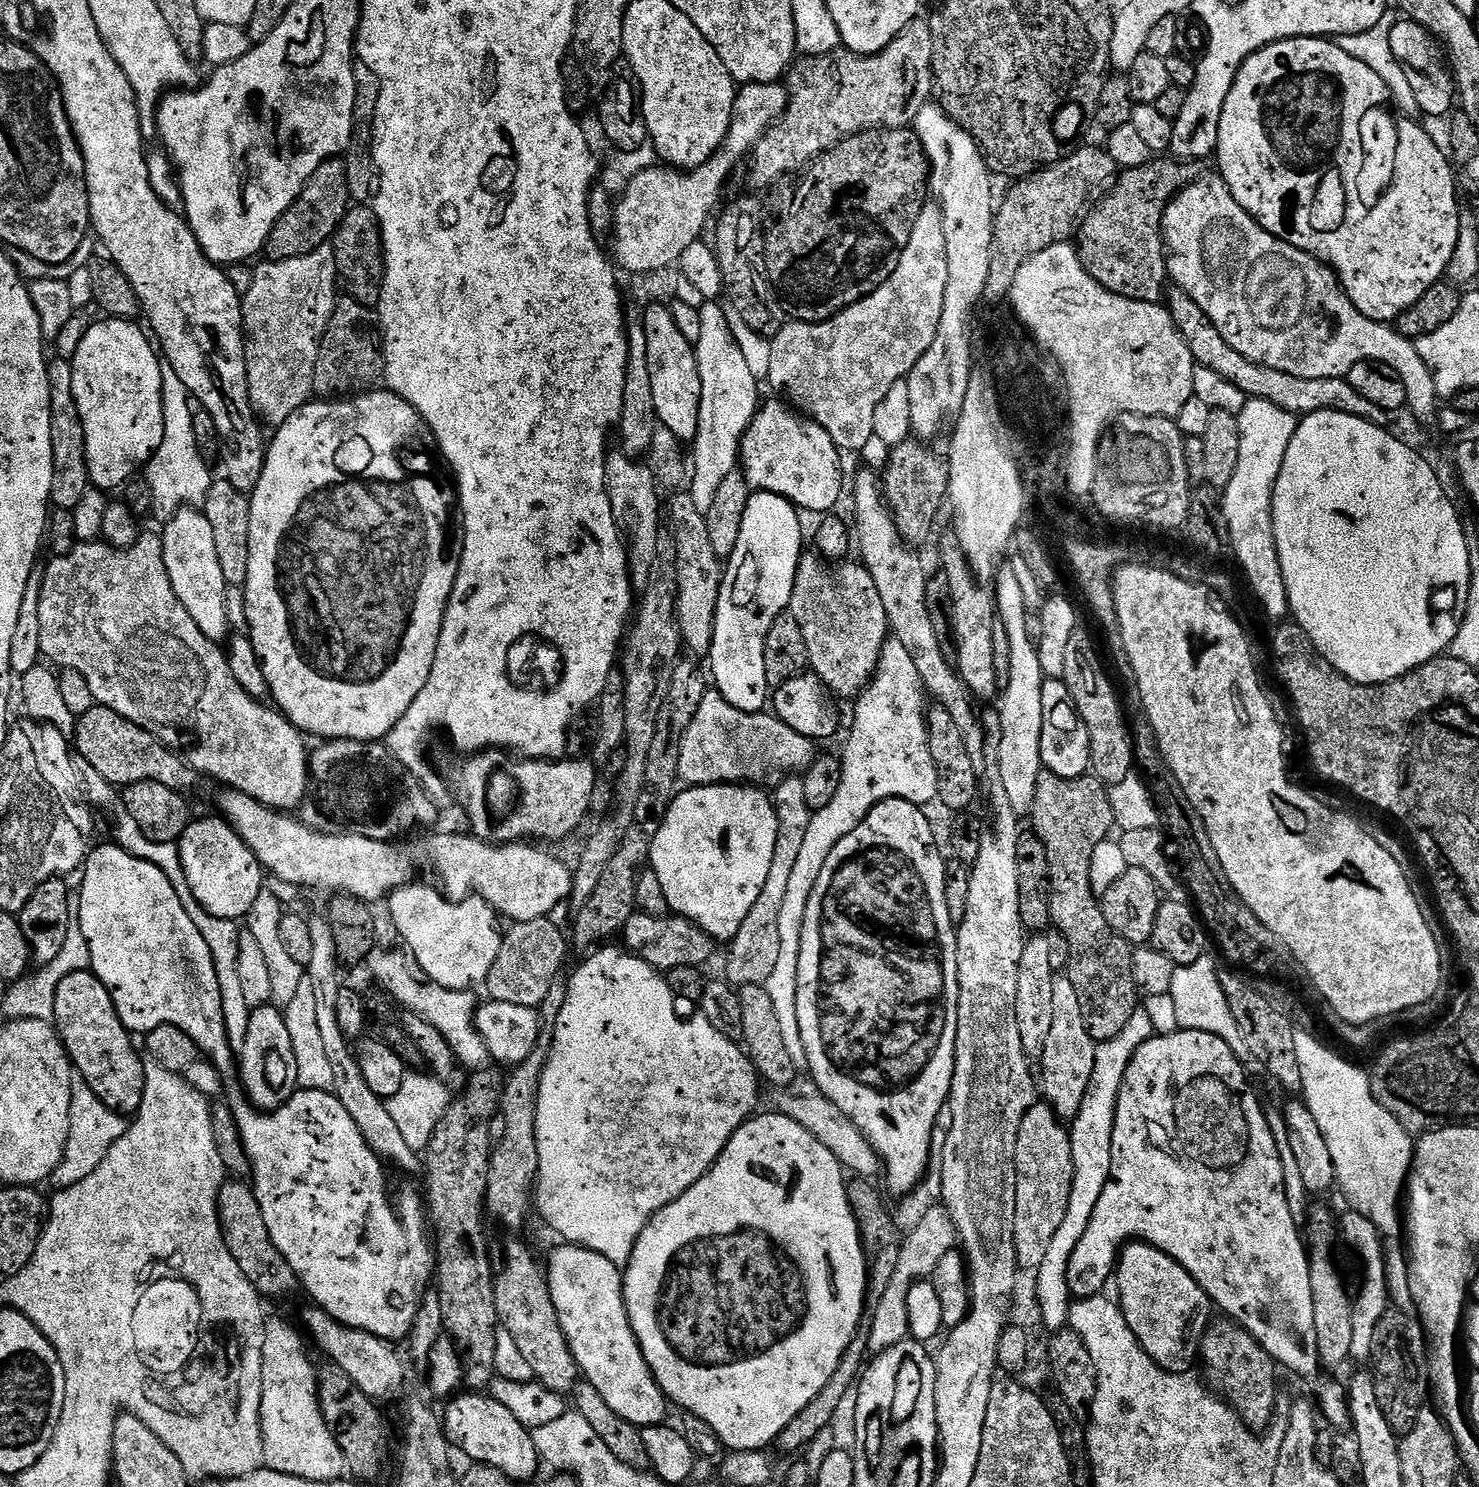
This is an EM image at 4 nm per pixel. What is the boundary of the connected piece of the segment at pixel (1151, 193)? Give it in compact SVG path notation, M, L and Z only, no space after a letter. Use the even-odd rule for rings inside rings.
M1152 158L1137 168L1125 168L1111 185L1108 197L1079 221L1074 247L1080 253L1082 266L1106 290L1138 302L1158 304L1165 299L1168 274L1168 254L1164 246L1164 215L1168 203L1186 186L1199 180L1206 172L1205 161L1181 160L1179 158Z

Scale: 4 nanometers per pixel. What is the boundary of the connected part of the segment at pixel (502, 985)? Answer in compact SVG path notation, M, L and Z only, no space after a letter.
M551 917L513 923L501 937L497 958L490 968L484 988L491 1000L511 1002L538 1008L549 993L568 951L567 935L553 923Z

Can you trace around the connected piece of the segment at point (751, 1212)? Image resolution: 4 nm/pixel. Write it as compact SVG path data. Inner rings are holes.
M775 1110L769 1112L769 1116L756 1114L748 1119L732 1135L730 1142L726 1142L722 1154L718 1154L718 1158L712 1163L707 1174L702 1178L698 1178L698 1182L694 1182L694 1186L690 1186L690 1190L686 1190L686 1194L682 1194L674 1202L667 1204L661 1212L655 1212L652 1215L652 1221L646 1225L642 1230L642 1234L636 1239L632 1257L629 1258L622 1272L624 1278L624 1305L628 1311L628 1321L634 1330L636 1340L640 1343L642 1354L646 1358L658 1386L675 1407L677 1404L678 1407L685 1408L683 1410L685 1413L702 1418L702 1422L706 1422L710 1426L710 1430L714 1430L714 1434L720 1439L721 1445L725 1449L734 1452L759 1452L767 1449L769 1447L767 1444L771 1445L776 1441L782 1434L782 1430L786 1430L786 1426L790 1426L790 1422L794 1422L796 1415L802 1410L806 1410L806 1406L810 1406L810 1402L822 1390L822 1386L826 1386L826 1382L830 1382L830 1374L834 1374L834 1370L838 1370L838 1362L842 1358L842 1354L848 1349L853 1337L858 1334L859 1328L856 1327L859 1326L860 1319L864 1316L864 1295L869 1295L870 1292L868 1287L868 1263L864 1260L864 1251L860 1245L858 1222L854 1218L852 1207L848 1201L845 1169L841 1167L838 1158L834 1154L830 1154L830 1150L826 1150L826 1146L822 1146L822 1142L818 1142L818 1138L814 1138L814 1134L810 1134L810 1130L798 1126L798 1122L781 1116Z

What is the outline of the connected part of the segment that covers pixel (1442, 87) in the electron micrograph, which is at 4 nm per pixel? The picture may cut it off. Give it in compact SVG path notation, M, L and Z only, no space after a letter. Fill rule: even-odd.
M1400 18L1390 30L1390 50L1394 50L1394 58L1398 58L1402 70L1406 70L1406 88L1412 91L1417 106L1428 116L1447 117L1453 111L1452 104L1454 108L1457 103L1458 93L1440 41L1418 21Z

